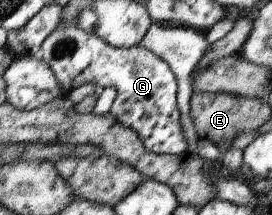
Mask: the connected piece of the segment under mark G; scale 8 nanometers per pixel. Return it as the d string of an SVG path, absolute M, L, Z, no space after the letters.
M76 26L69 28L55 29L41 44L39 56L50 64L58 77L58 84L61 87L59 97L68 97L75 88L83 84L95 84L99 90L113 86L117 95L109 110L113 118L125 128L132 128L137 132L141 144L145 150L158 155L175 155L187 151L187 138L183 136L181 128L181 111L177 104L178 80L173 74L170 65L151 50L143 48L140 44L131 48L113 48L96 34L89 34L86 30Z

